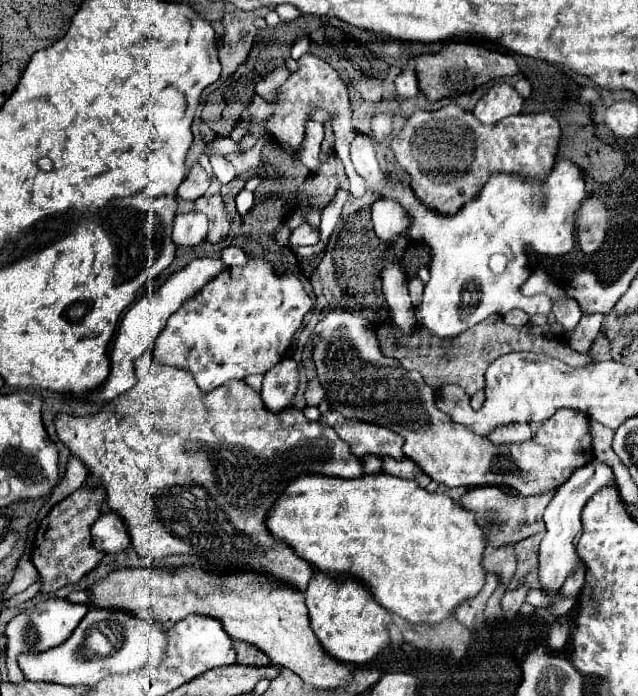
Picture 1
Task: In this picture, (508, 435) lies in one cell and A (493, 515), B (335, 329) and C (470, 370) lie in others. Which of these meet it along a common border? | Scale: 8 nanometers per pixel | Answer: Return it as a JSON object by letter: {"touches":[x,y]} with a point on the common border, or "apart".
{"A":"apart","B":{"touches":[506,443]},"C":"apart"}

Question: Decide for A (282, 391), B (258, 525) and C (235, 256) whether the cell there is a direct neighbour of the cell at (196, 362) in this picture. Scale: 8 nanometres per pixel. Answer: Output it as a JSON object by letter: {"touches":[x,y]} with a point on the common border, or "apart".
{"A":{"touches":[275,364]},"B":{"touches":[193,374]},"C":{"touches":[238,265]}}

